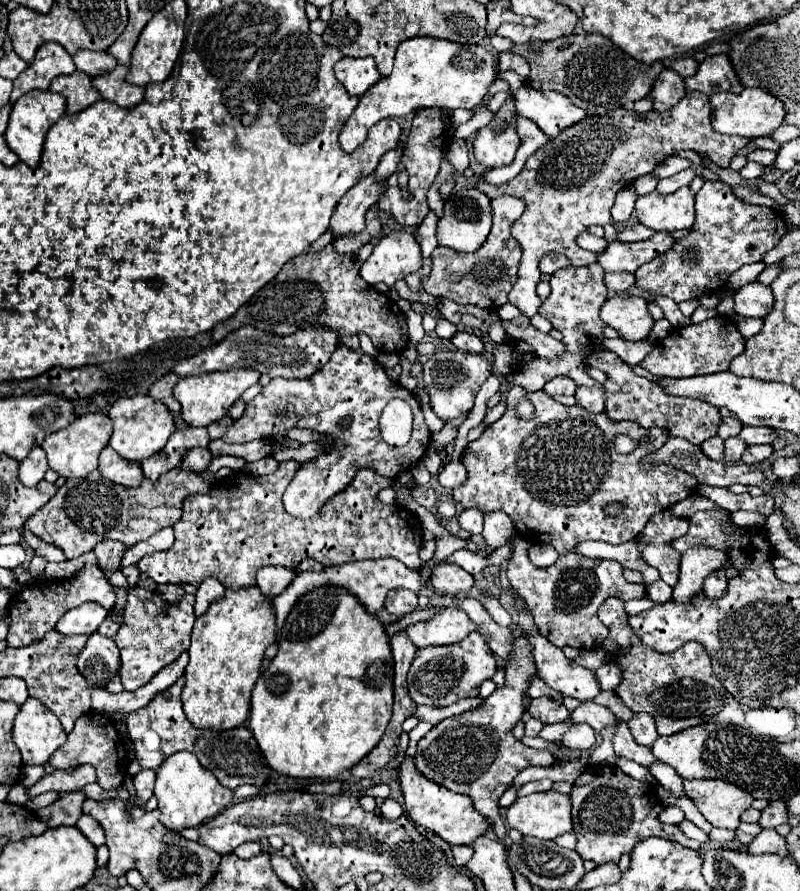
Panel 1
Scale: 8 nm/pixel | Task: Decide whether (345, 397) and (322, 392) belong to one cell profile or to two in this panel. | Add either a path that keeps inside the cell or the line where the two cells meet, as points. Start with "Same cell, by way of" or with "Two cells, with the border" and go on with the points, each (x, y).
Same cell, by way of (334, 396)

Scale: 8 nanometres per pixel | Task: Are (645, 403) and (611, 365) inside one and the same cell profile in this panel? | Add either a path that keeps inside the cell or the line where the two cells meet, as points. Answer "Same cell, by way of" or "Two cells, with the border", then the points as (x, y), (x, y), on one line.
Same cell, by way of (644, 399)

